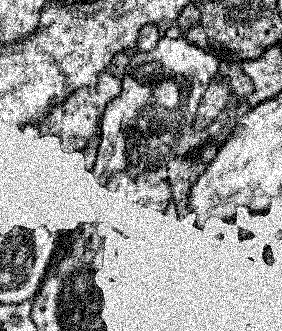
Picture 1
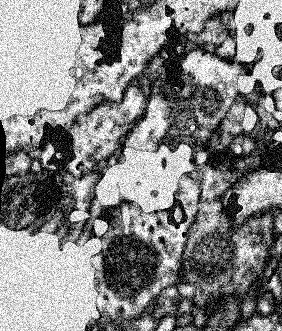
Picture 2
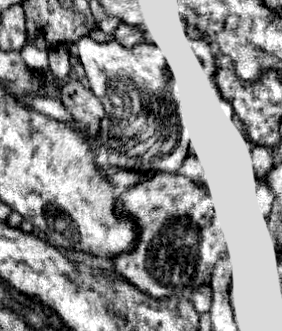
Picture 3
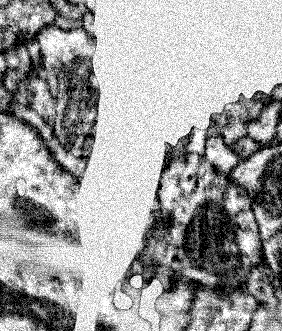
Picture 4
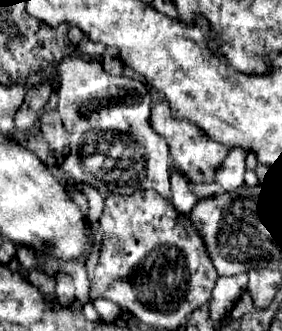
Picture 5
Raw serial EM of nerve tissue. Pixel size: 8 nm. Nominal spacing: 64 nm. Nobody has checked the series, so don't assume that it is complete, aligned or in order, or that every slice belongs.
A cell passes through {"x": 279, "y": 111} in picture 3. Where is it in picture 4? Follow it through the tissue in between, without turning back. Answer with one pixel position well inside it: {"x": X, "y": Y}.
{"x": 234, "y": 112}

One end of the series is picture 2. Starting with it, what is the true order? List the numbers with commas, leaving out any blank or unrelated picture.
2, 1, 5, 4, 3

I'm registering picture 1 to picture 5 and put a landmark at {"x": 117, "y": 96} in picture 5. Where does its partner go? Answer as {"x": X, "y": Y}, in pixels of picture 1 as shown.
{"x": 148, "y": 70}

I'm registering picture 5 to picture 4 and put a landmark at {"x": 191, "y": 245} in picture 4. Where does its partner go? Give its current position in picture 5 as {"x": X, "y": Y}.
{"x": 141, "y": 280}

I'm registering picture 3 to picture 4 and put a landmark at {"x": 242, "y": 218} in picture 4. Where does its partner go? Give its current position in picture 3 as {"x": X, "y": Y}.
{"x": 216, "y": 240}

